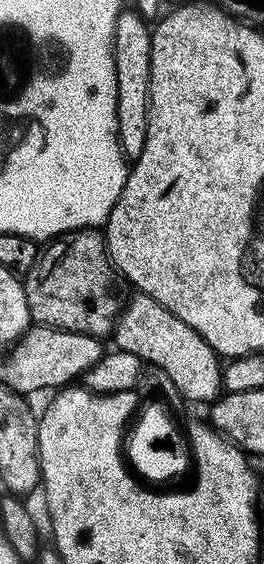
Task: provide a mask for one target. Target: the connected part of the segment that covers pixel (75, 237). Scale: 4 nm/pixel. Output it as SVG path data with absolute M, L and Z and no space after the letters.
M96 228L64 232L44 245L37 267L23 277L27 306L34 325L105 338L117 325L123 295L117 285L118 273L105 247L104 235Z

